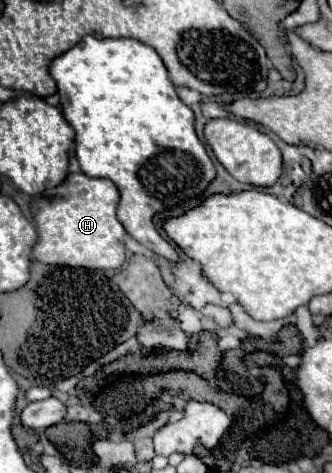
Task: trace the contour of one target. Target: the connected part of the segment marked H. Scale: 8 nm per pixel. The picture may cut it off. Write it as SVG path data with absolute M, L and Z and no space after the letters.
M70 173L62 185L46 191L50 197L34 201L38 243L34 257L48 265L84 267L84 269L118 269L126 259L124 227L116 219L120 201L118 187L110 179L94 179L84 173Z

